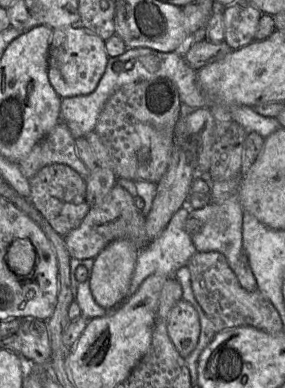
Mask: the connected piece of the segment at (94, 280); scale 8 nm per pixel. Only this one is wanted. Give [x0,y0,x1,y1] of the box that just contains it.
[88,239,139,309]

